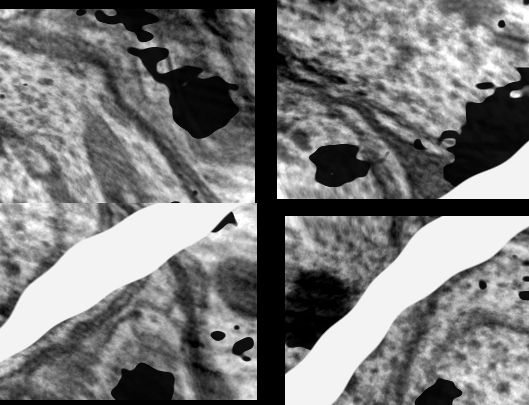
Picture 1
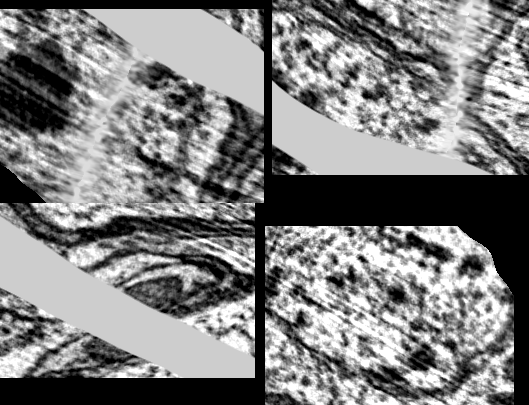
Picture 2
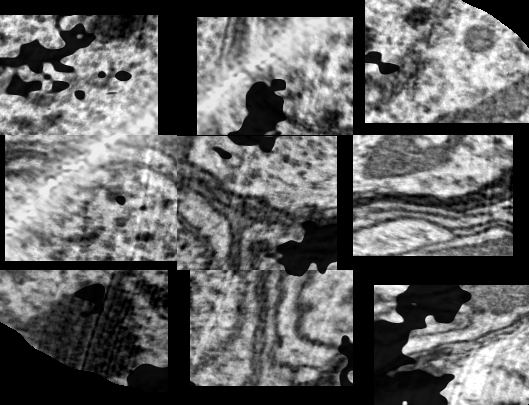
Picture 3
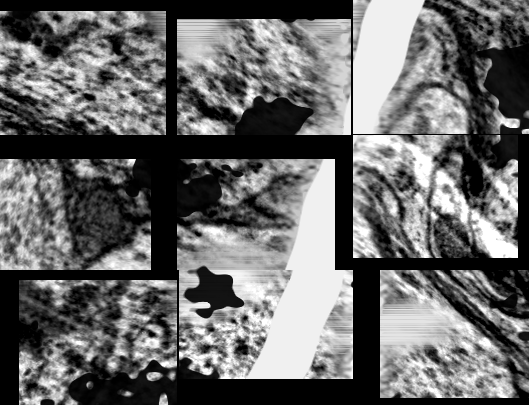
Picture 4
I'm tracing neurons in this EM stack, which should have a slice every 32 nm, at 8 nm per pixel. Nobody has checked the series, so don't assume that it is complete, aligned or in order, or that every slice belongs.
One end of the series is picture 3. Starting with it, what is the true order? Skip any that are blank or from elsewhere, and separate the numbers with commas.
3, 1, 4, 2

